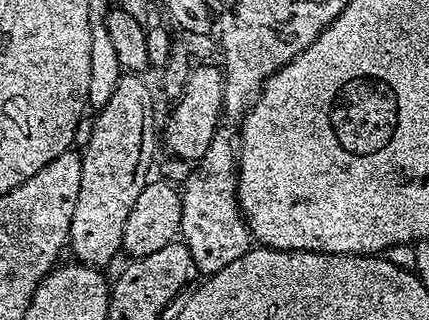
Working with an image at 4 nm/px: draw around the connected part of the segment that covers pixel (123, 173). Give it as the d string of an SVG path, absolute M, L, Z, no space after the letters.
M123 73L116 92L97 114L86 150L81 151L80 197L76 199L76 212L72 212L68 250L81 265L105 268L108 260L121 251L124 224L146 186L146 173L151 173L156 162L154 138L146 134L154 126L154 98L149 84L137 73Z

